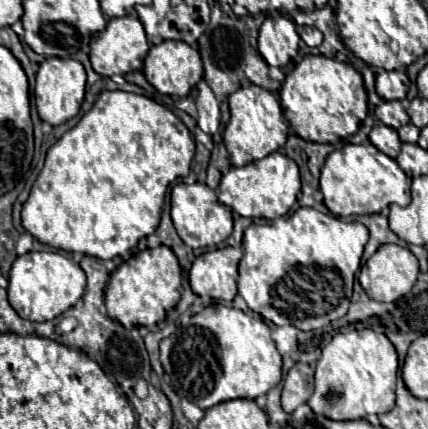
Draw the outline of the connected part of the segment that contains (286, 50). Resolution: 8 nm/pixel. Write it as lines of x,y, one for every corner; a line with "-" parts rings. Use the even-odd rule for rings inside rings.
267,17
259,29
259,53
267,65
287,67
299,51
295,23
287,17

